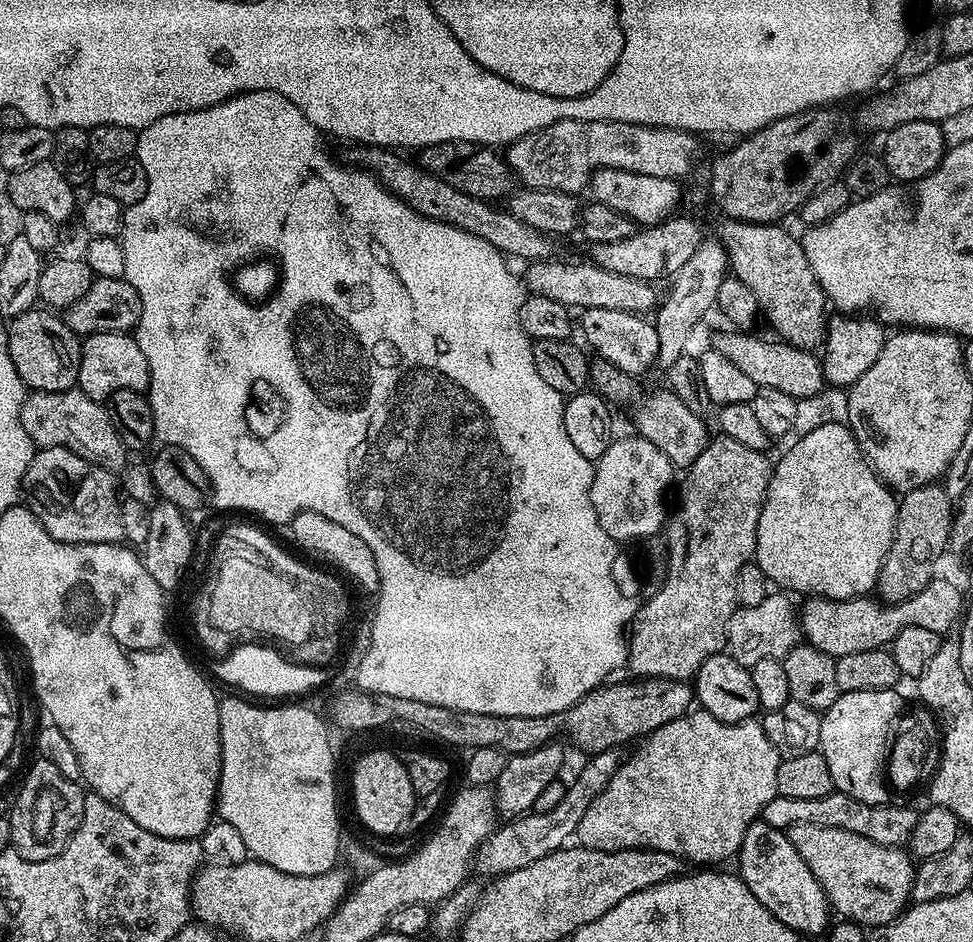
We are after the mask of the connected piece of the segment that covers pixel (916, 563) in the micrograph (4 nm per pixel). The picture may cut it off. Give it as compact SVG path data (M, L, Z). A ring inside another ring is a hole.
M939 483L918 486L899 497L896 509L896 529L890 550L884 559L875 591L881 601L897 604L922 590L934 578L932 572L944 548L949 547L948 530L952 526L954 500Z

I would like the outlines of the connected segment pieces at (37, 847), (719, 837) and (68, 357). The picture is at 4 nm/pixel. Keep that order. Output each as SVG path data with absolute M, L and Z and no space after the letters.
M37 759L35 763L12 804L12 812L7 813L12 827L11 847L27 860L49 860L66 847L74 830L78 830L86 792L77 781L64 777L57 768L50 766L50 762Z
M703 710L689 711L686 716L674 718L674 722L666 722L658 730L649 732L643 737L642 742L635 745L636 753L621 763L620 769L610 778L610 782L594 802L582 814L582 822L578 822L578 830L575 839L583 847L602 850L603 852L617 852L627 848L649 848L650 850L666 850L666 854L679 856L681 861L693 860L696 866L716 866L719 860L728 860L739 853L742 846L742 838L746 838L746 830L755 820L761 819L766 802L770 802L776 796L778 786L778 766L782 759L780 751L766 738L763 723L755 719L744 720L740 724L727 724L718 718L714 718L709 712Z
M37 306L21 316L11 317L8 324L8 349L14 362L14 370L22 378L22 382L32 392L67 392L77 387L78 366L80 365L81 337L77 336L70 326L55 311L45 310Z

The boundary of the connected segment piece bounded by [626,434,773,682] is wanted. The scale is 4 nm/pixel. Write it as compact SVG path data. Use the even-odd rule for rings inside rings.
M716 434L709 439L707 446L702 450L702 454L698 454L698 458L696 461L689 466L688 469L683 473L684 481L680 484L680 501L676 504L676 513L671 513L670 519L666 524L666 539L668 541L668 573L666 574L666 582L662 586L662 590L658 590L653 596L647 597L643 603L639 605L636 609L635 617L630 625L630 631L627 633L626 639L628 642L628 659L626 661L627 671L632 671L631 674L636 678L651 678L653 680L683 680L685 682L691 681L693 677L695 677L697 670L702 666L702 662L706 662L706 658L710 658L711 656L719 656L721 653L725 651L726 641L728 639L728 623L730 622L730 618L733 614L735 614L736 609L738 607L736 602L736 587L738 586L738 570L742 570L742 566L746 566L756 554L756 535L758 534L758 518L762 514L762 506L764 505L764 499L766 498L766 494L768 493L768 483L770 482L770 478L772 477L773 465L768 464L769 457L765 455L763 452L759 452L758 450L750 450L750 446L742 446L742 442L734 442L734 438L730 438L729 436L725 436L723 434Z

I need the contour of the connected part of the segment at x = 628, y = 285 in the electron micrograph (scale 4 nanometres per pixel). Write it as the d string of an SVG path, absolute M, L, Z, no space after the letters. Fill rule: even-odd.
M556 259L539 260L527 265L526 288L529 293L542 298L554 298L554 302L562 302L569 310L601 308L602 310L626 310L637 314L648 314L648 311L651 313L657 307L658 296L656 300L656 292L652 289L655 287L647 280L626 278L622 274L614 274L591 262L562 264Z

